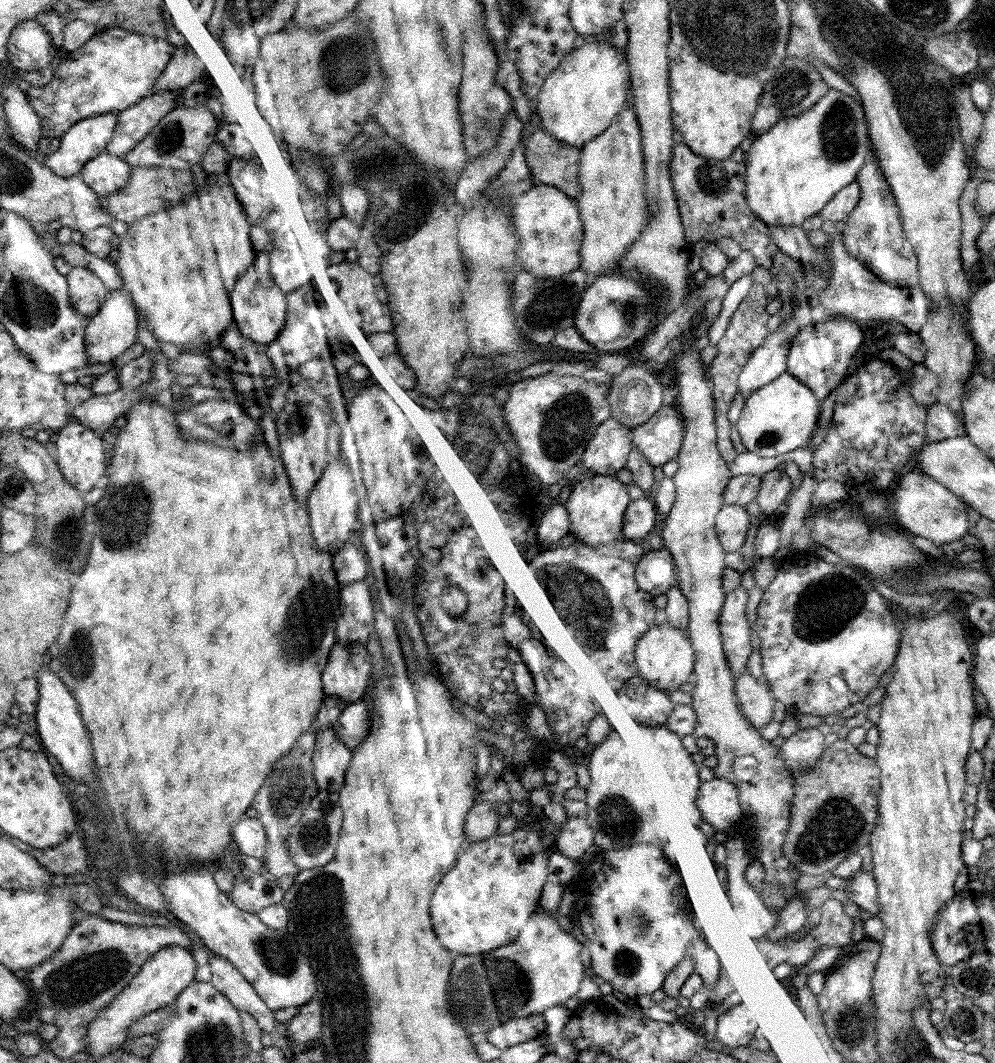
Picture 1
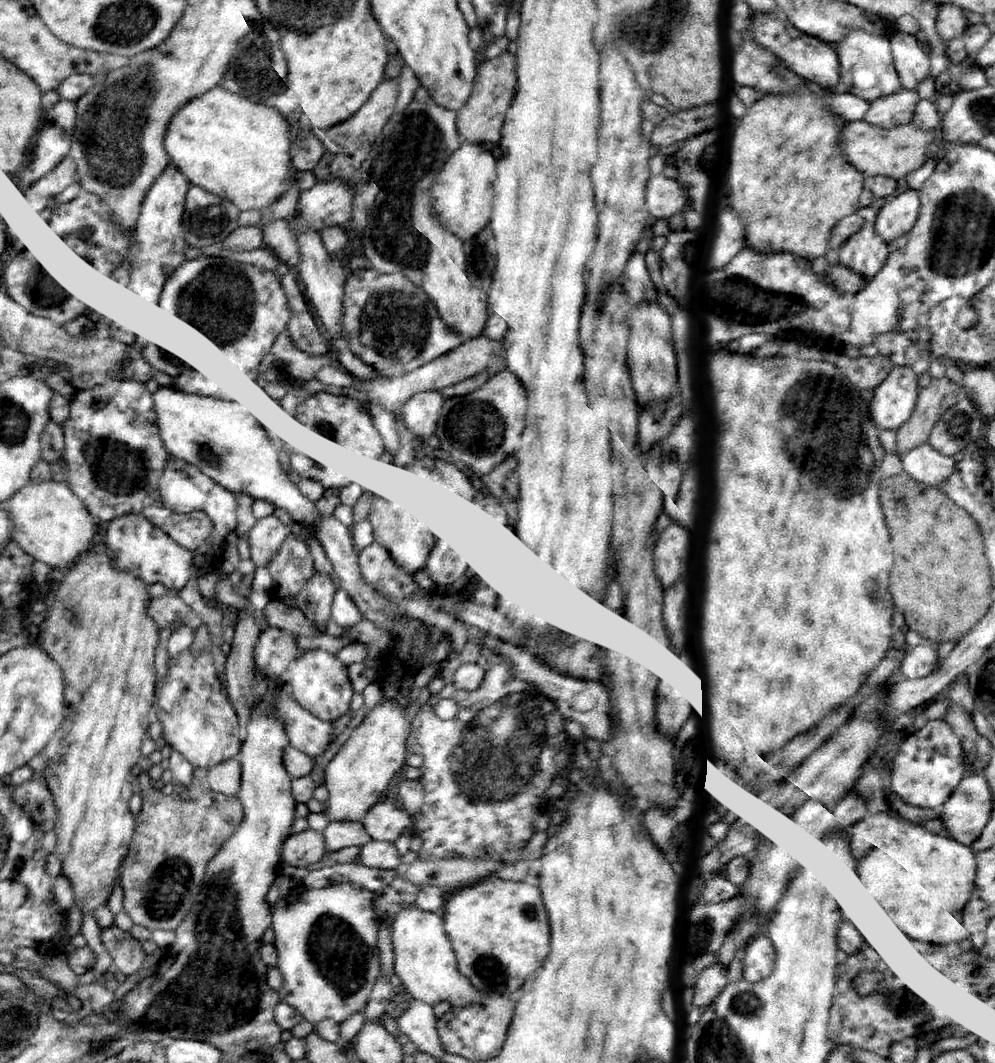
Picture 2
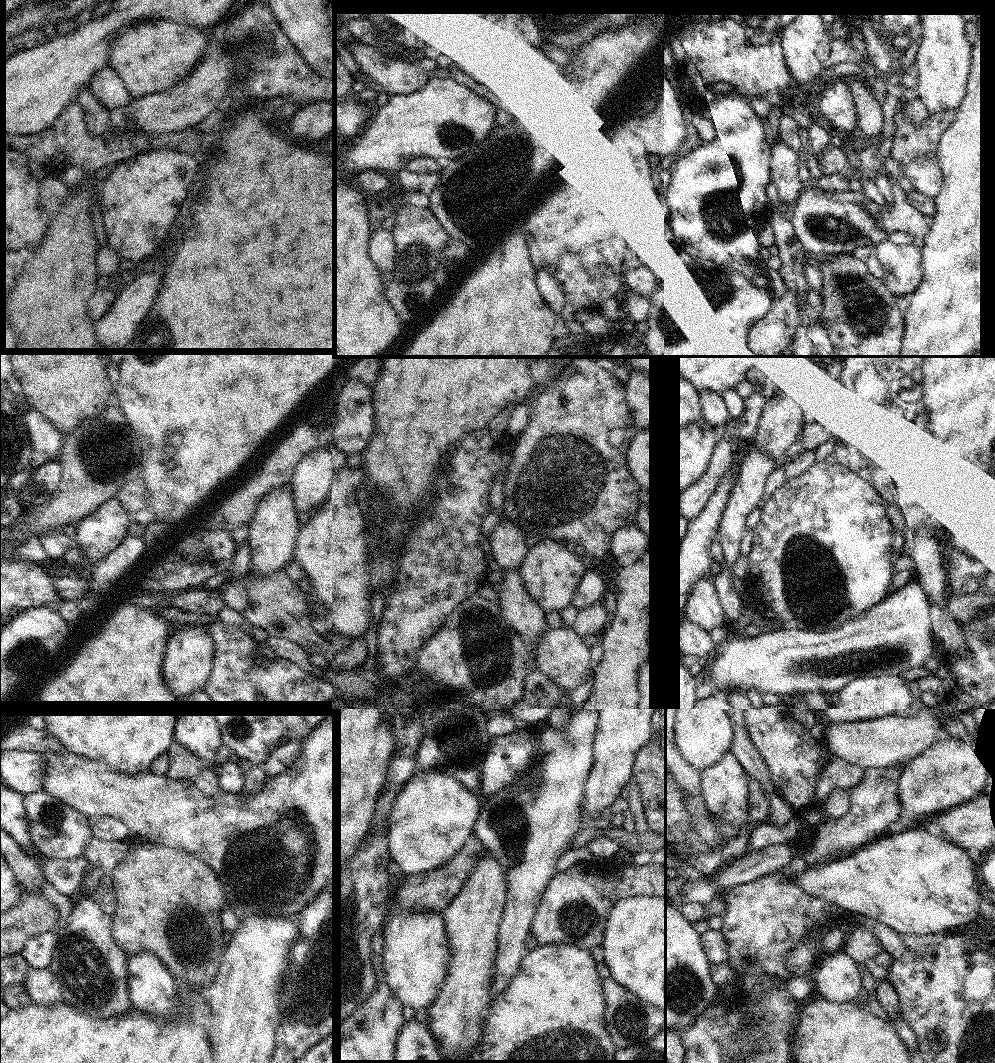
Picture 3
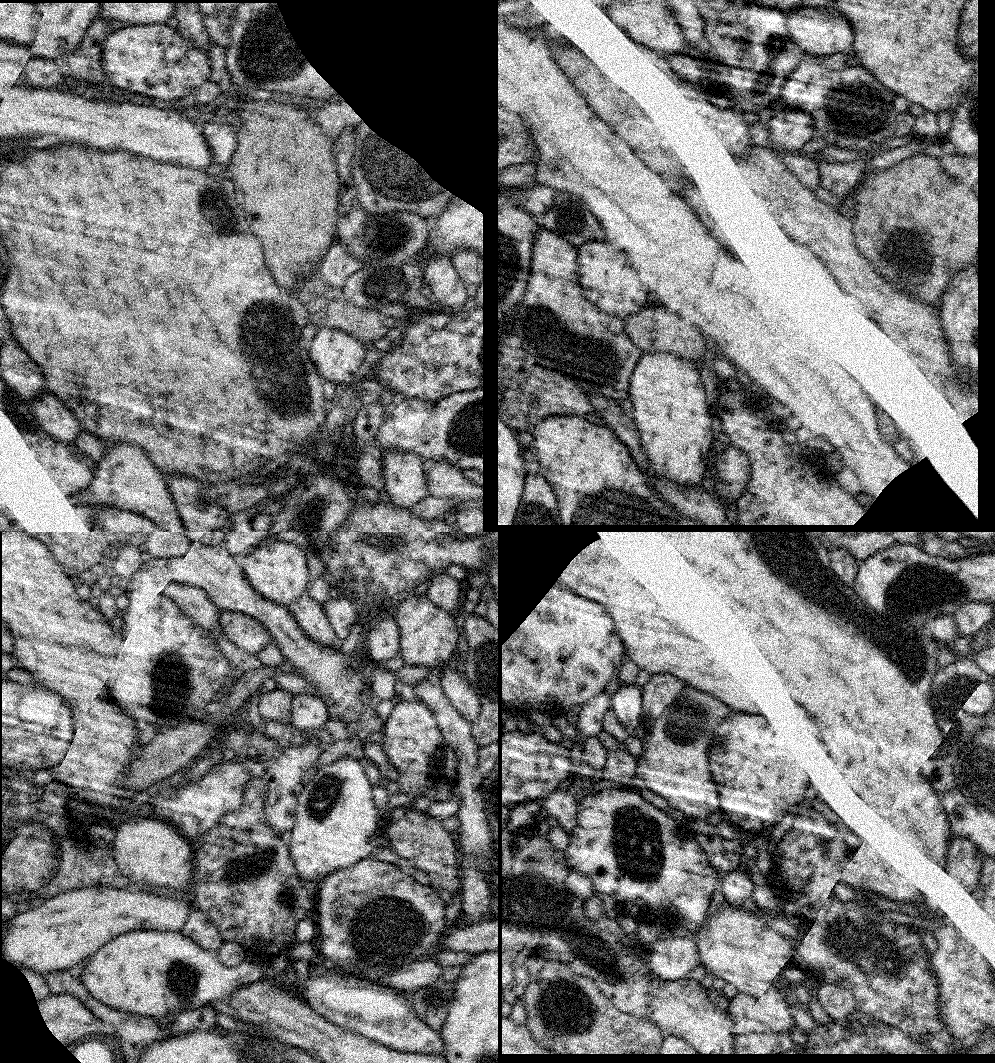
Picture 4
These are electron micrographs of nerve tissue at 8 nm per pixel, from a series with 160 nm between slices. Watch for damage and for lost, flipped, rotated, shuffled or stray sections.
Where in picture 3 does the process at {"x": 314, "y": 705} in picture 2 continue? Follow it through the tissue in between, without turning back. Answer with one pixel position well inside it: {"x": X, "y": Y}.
{"x": 684, "y": 453}

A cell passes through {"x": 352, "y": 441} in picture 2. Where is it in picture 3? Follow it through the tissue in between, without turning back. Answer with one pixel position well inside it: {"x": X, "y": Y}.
{"x": 565, "y": 657}

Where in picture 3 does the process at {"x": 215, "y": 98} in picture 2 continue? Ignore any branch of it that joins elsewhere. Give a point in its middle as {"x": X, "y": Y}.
{"x": 656, "y": 946}

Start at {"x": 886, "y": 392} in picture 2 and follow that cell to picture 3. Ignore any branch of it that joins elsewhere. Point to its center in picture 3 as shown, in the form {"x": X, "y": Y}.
{"x": 96, "y": 535}

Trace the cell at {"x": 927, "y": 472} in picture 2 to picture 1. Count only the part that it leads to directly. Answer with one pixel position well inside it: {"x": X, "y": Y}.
{"x": 16, "y": 531}

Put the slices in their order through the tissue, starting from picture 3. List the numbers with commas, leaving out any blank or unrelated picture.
3, 1, 4, 2

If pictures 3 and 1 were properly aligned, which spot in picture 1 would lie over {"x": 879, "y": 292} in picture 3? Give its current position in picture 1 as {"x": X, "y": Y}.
{"x": 838, "y": 847}

